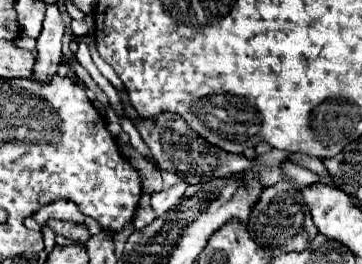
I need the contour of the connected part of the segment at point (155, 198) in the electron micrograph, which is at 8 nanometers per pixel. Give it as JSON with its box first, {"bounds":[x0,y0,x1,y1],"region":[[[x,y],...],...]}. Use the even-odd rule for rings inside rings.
{"bounds":[151,182,187,216],"region":[[[179,182],[179,184],[175,184],[175,186],[167,188],[167,190],[151,194],[151,208],[153,208],[155,216],[165,214],[175,202],[179,202],[179,198],[183,196],[185,188],[187,188],[187,182]]]}

